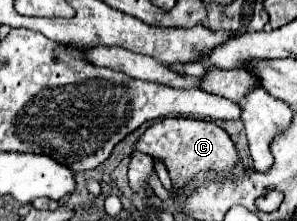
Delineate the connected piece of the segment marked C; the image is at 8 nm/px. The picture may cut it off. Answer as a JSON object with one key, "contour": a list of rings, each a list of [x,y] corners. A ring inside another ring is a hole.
{"contour":[[[164,118],[156,122],[140,136],[134,150],[160,158],[166,164],[172,182],[180,186],[184,186],[190,178],[198,176],[200,172],[214,172],[218,178],[226,178],[234,174],[238,162],[236,146],[230,140],[230,136],[214,122],[196,118]]]}

